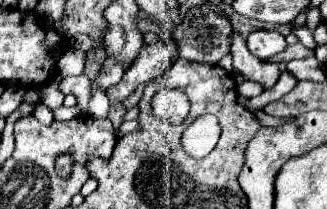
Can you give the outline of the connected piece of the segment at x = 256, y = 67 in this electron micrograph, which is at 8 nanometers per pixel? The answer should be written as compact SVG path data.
M237 32L233 34L231 56L233 56L235 70L239 70L243 78L259 82L265 90L271 90L275 86L275 82L277 82L277 64L275 62L263 62L257 56L253 56L247 50L245 40Z

